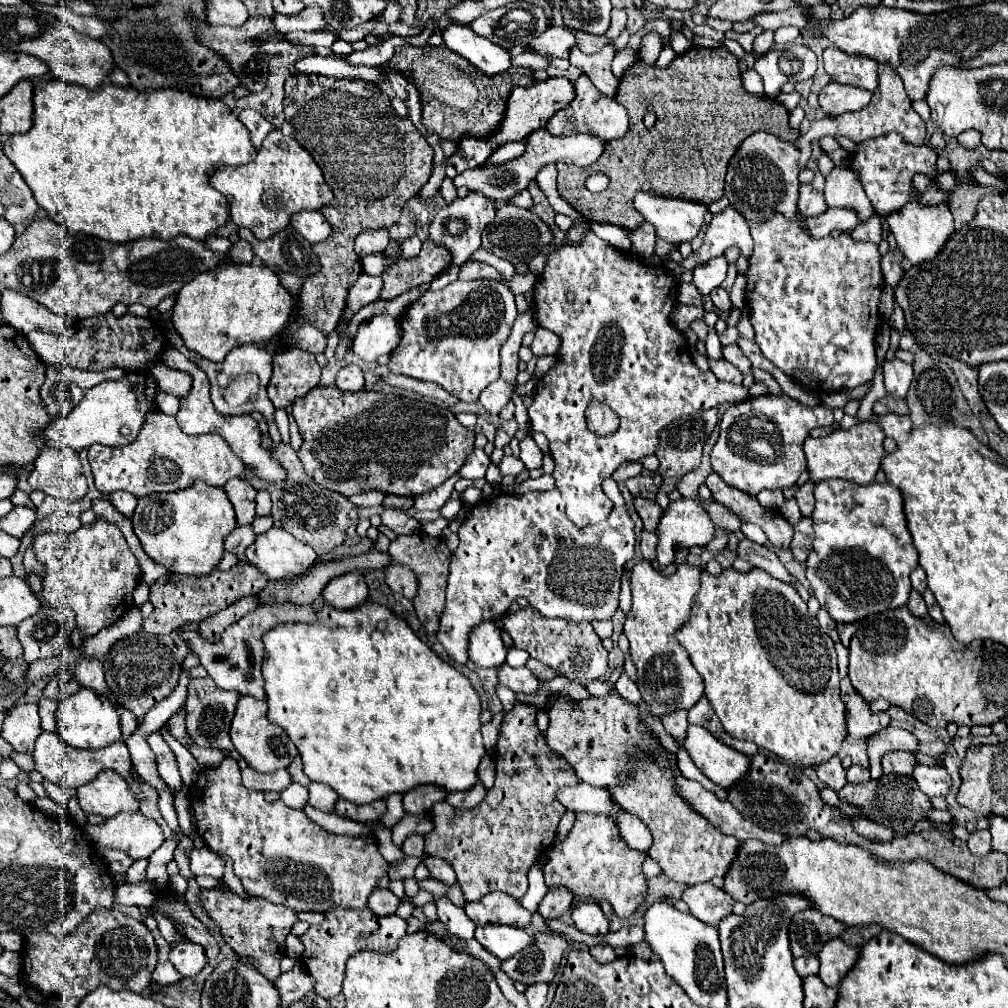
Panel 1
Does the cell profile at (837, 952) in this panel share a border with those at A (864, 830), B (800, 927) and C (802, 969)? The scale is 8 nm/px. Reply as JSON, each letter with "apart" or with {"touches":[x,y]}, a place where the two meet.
{"A":"apart","B":{"touches":[824,944]},"C":{"touches":[818,963]}}

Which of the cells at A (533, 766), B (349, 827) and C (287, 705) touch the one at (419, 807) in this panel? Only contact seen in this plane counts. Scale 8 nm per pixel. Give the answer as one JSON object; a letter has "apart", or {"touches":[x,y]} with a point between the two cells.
{"A":{"touches":[435,803]},"B":"apart","C":{"touches":[428,783]}}

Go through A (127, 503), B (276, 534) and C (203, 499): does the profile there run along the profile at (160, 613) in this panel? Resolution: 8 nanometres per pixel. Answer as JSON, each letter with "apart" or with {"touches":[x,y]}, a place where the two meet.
{"A":"apart","B":{"touches":[256,568]},"C":{"touches":[192,577]}}

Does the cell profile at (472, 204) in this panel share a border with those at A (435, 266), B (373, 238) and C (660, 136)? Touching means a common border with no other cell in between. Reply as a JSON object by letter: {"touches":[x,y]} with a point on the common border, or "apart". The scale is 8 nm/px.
{"A":{"touches":[443,248]},"B":"apart","C":"apart"}

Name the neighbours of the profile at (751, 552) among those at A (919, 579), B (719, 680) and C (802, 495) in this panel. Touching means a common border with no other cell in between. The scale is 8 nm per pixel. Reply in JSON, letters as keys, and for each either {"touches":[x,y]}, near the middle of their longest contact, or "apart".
{"A":"apart","B":{"touches":[782,581]},"C":"apart"}

